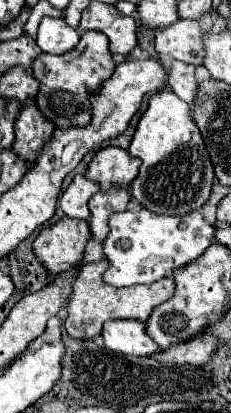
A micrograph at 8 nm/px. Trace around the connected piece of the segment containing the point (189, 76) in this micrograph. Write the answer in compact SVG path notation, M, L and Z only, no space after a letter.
M170 62L170 88L190 106L194 106L196 92L198 92L198 80L196 80L196 68L182 64L182 62Z

